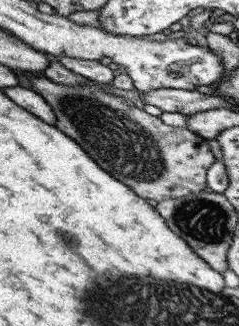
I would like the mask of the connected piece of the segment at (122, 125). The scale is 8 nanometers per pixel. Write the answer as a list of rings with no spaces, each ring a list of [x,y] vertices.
[[[41,72],[32,75],[30,81],[35,92],[53,107],[57,128],[79,142],[79,146],[83,146],[83,150],[103,166],[103,170],[127,184],[141,198],[163,202],[209,190],[206,174],[216,159],[208,141],[187,127],[167,125],[123,96],[109,94],[107,87],[113,87],[113,82],[99,84],[87,80],[81,86],[65,86],[53,82]]]

